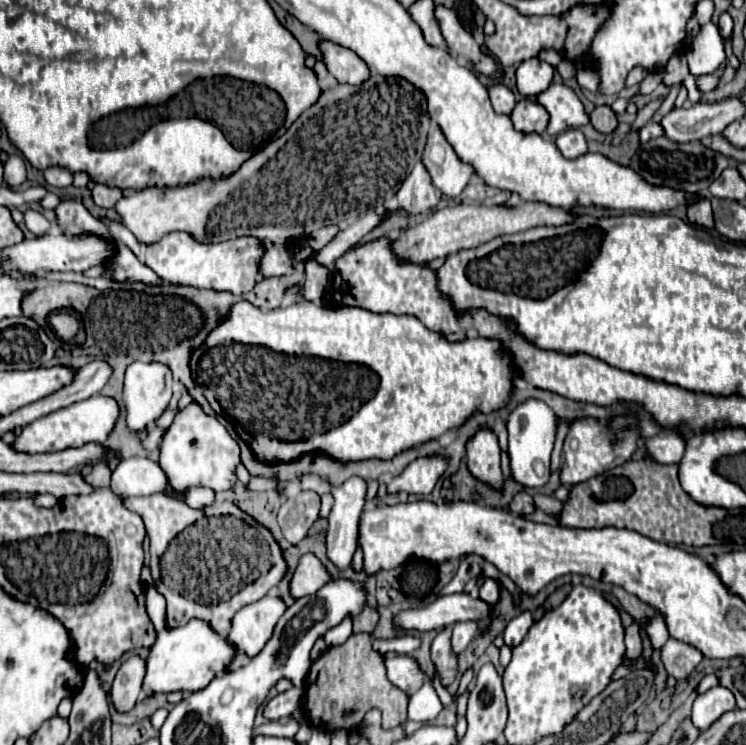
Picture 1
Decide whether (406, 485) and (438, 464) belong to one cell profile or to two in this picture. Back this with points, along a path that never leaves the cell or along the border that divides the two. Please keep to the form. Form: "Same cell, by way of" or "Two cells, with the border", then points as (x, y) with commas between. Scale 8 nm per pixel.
Same cell, by way of (416, 467)

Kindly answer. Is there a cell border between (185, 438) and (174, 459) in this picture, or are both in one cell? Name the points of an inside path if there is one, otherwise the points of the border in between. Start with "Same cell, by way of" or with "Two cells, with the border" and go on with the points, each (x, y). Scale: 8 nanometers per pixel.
Same cell, by way of (173, 447)

